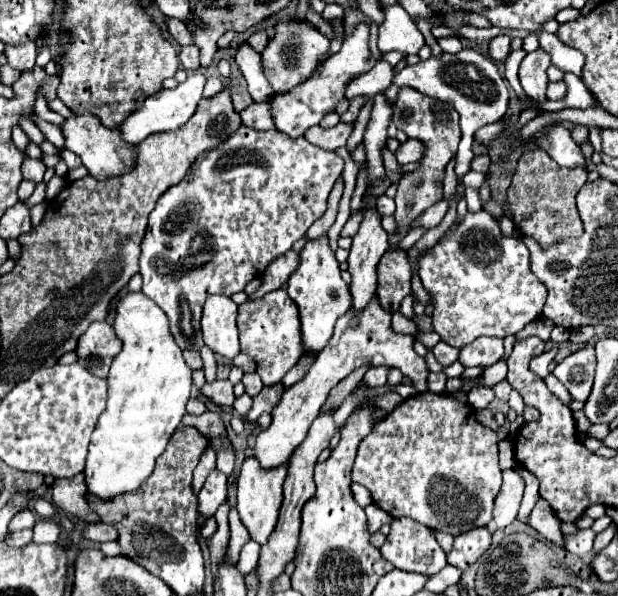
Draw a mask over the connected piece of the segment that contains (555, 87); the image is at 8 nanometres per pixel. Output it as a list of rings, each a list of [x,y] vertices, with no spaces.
[[[550,82],[548,84],[548,100],[562,100],[566,96],[566,84],[564,82]]]

